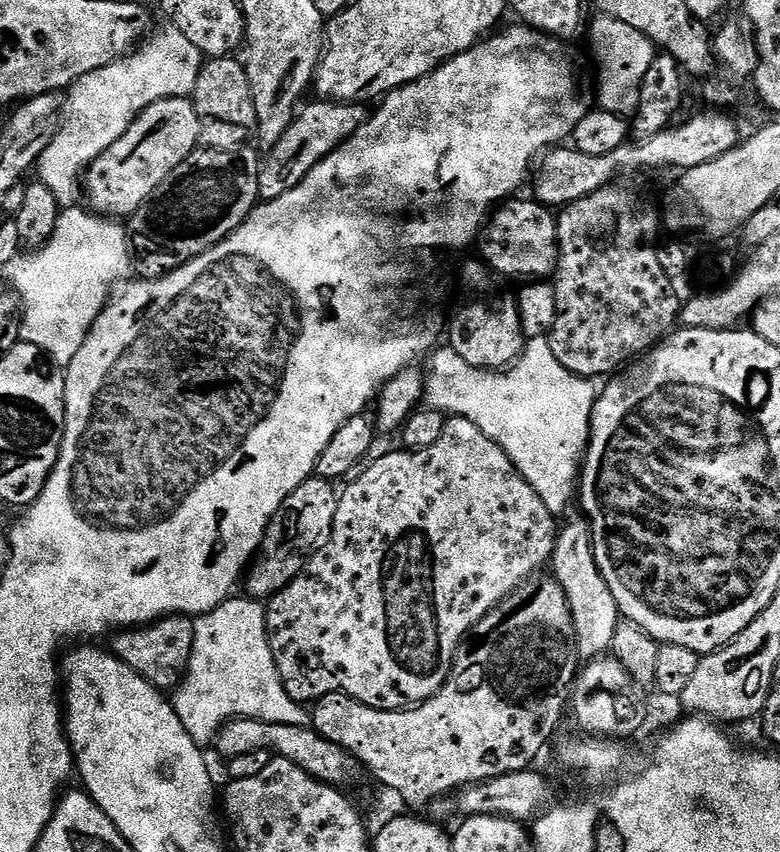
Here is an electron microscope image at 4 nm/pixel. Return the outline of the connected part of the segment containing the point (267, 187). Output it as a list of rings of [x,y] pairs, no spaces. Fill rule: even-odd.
[[[343,102],[305,103],[299,109],[298,115],[287,128],[286,134],[279,139],[275,146],[269,149],[268,156],[259,174],[259,192],[263,201],[277,200],[282,194],[291,189],[329,156],[333,150],[359,130],[366,119],[363,107]]]

